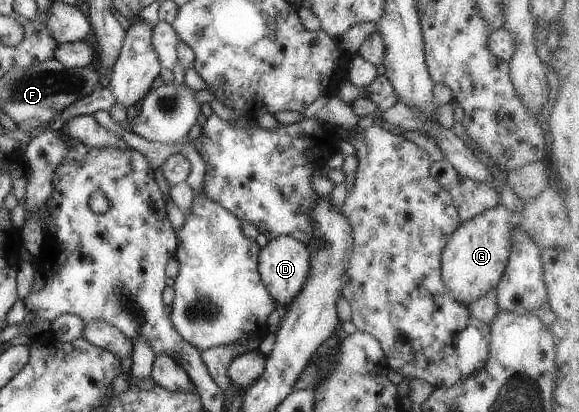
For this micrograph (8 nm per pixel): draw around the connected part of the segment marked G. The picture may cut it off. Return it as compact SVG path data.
M497 205L461 223L449 237L442 252L441 276L452 300L470 306L472 302L497 288L508 265L515 219L515 211L510 212L510 209Z

